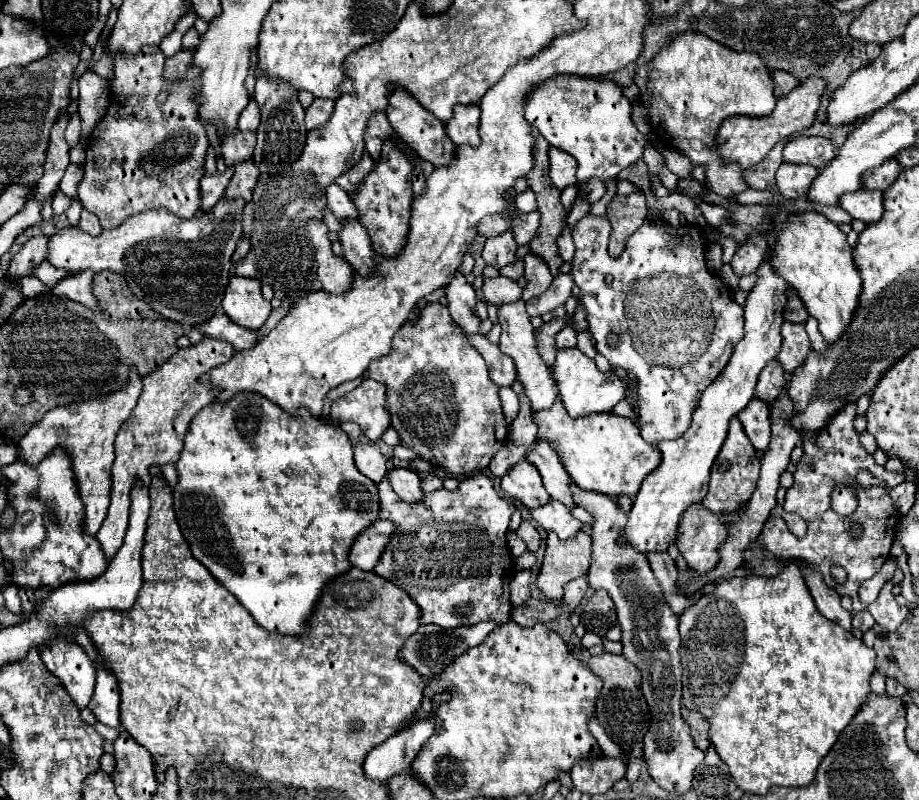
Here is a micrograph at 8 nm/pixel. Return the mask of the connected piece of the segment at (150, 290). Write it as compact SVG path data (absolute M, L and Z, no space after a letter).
M220 199L210 211L198 213L192 219L180 219L174 213L168 213L164 209L146 211L134 217L128 217L120 227L112 231L102 231L98 237L90 237L86 231L78 227L66 227L50 235L48 239L48 257L46 261L52 263L58 269L64 269L66 273L74 275L80 271L114 271L122 273L126 277L128 287L136 297L146 301L154 311L158 311L162 317L182 323L182 325L196 325L206 319L210 319L216 311L220 311L222 293L230 279L232 269L232 253L238 245L238 237L242 235L242 199Z

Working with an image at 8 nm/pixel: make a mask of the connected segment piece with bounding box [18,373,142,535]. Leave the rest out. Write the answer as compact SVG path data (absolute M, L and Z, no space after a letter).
M130 373L130 383L118 393L88 403L74 403L68 407L52 409L18 443L18 461L30 467L38 467L40 461L44 461L48 453L52 453L56 447L66 451L66 455L72 461L76 485L86 509L86 519L82 523L86 535L96 535L106 517L110 505L110 485L112 485L110 469L114 461L114 437L120 425L128 419L130 411L136 407L136 399L140 391L142 391L140 377L136 373Z

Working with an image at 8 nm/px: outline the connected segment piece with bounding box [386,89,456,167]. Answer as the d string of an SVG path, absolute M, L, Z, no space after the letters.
M404 89L390 91L388 101L390 101L390 105L386 109L388 121L394 127L396 135L402 137L402 141L414 153L418 153L424 161L430 161L436 167L446 167L446 165L450 165L454 161L456 145L448 139L448 133L446 133L446 127L444 127L442 121L438 121L432 113L422 109L422 105L418 105L418 101L414 101L414 97L410 97L410 93L406 93Z

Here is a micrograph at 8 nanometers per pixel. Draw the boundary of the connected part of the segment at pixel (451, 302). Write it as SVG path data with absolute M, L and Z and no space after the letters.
M454 273L452 281L446 285L448 309L452 319L462 327L466 337L480 333L480 319L476 315L476 293L470 283L460 273Z

